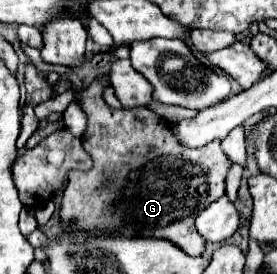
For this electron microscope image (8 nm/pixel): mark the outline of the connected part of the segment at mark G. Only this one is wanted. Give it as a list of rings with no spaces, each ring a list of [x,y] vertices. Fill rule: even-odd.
[[[108,74],[98,76],[78,98],[82,110],[88,116],[88,128],[82,134],[82,146],[92,156],[92,168],[88,172],[72,170],[68,174],[68,184],[60,202],[62,220],[68,222],[74,218],[80,222],[80,228],[88,232],[118,230],[124,236],[168,238],[170,242],[176,242],[176,246],[180,246],[186,254],[202,256],[206,250],[206,240],[196,232],[194,220],[204,210],[204,206],[224,196],[226,176],[232,168],[232,160],[222,152],[222,140],[212,140],[210,144],[200,148],[184,146],[170,134],[170,126],[150,108],[110,108],[102,98],[108,86]],[[106,180],[110,182],[110,186],[102,188]]]

